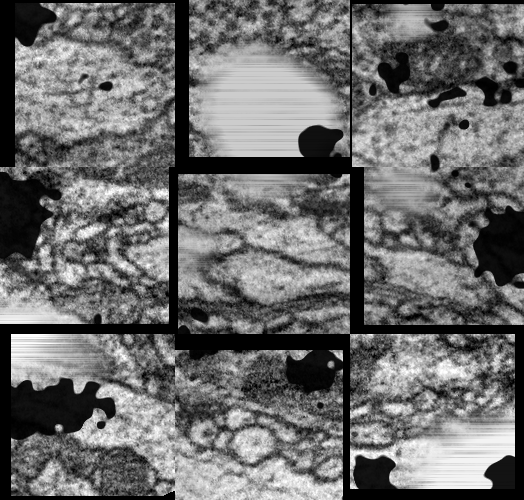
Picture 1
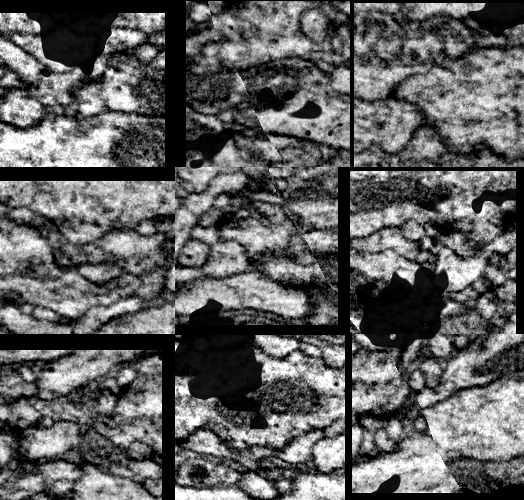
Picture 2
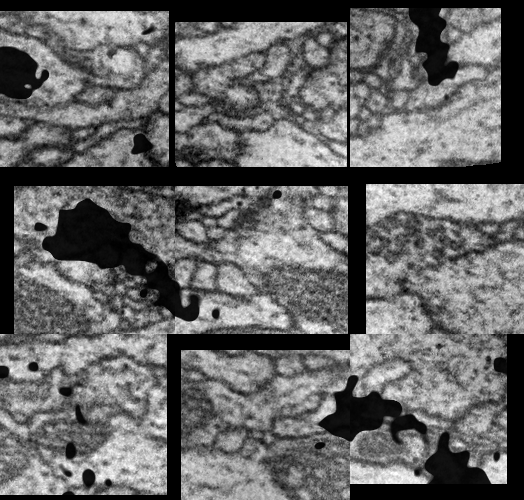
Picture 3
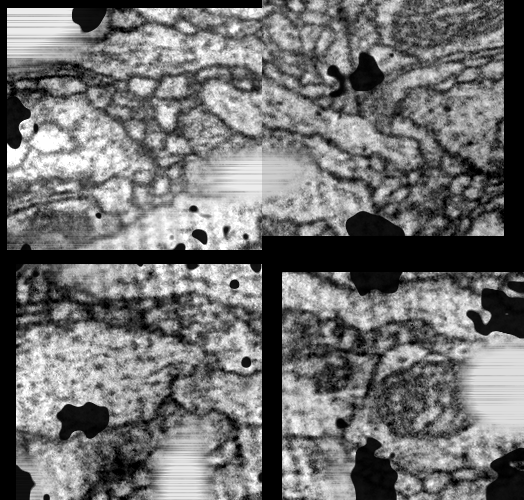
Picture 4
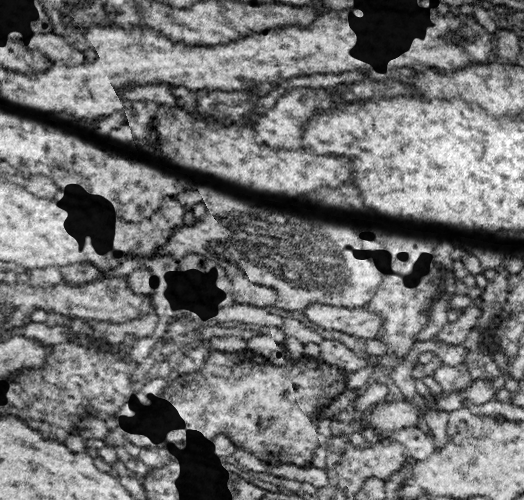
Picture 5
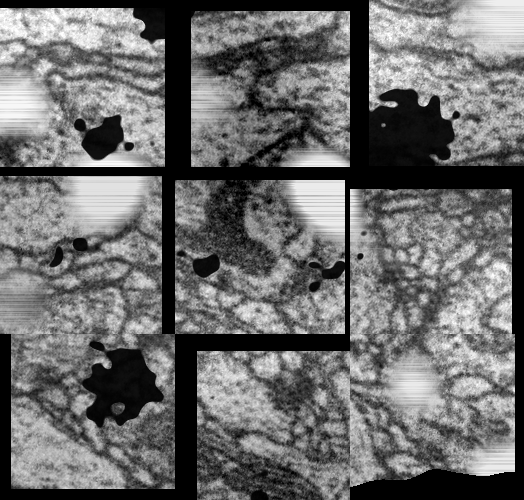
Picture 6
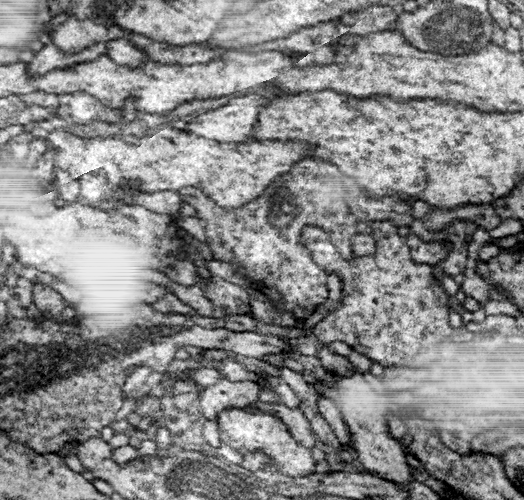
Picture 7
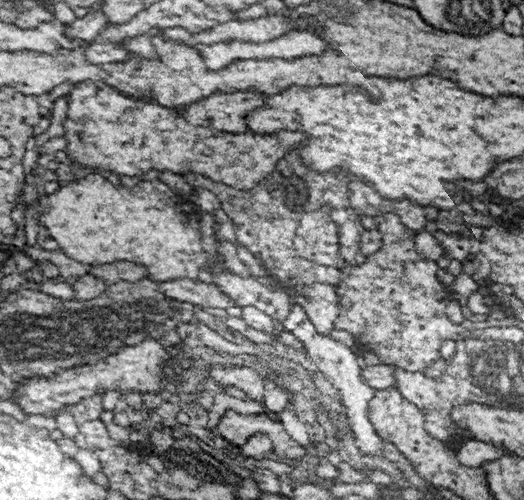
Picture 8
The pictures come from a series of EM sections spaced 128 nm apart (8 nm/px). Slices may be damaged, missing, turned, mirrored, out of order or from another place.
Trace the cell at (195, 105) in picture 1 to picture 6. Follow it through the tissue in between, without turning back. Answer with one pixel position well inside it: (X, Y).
(205, 141)

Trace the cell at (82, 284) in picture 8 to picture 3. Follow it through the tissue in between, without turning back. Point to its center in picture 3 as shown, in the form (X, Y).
(181, 276)

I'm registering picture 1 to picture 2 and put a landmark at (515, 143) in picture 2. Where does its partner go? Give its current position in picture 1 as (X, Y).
(87, 134)

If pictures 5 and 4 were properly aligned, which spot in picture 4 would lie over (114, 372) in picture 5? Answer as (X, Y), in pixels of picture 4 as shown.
(159, 117)

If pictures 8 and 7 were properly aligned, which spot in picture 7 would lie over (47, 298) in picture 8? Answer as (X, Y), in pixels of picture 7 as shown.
(43, 324)

